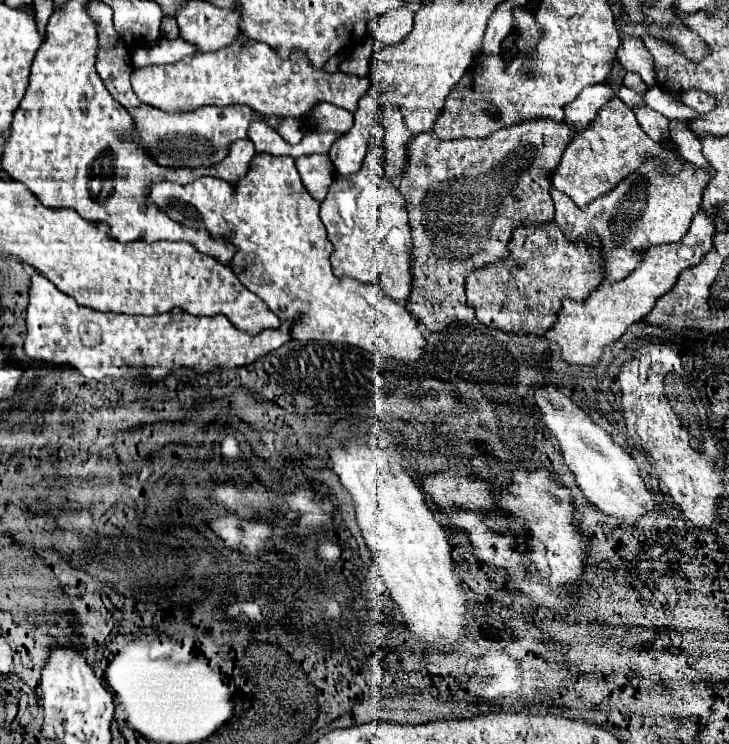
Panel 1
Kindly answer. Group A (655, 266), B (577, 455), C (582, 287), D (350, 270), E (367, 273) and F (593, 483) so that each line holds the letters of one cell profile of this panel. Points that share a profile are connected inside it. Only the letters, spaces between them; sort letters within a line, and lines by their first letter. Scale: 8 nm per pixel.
A
B F
C
D E

